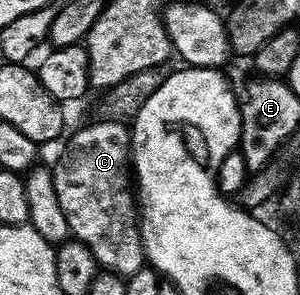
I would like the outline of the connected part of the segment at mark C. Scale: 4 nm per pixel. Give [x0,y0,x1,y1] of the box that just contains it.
[52,119,147,279]

